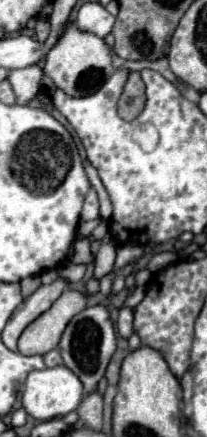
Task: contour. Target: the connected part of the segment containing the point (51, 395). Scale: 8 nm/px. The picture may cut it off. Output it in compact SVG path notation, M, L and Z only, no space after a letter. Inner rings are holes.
M66 366L30 372L22 392L22 404L36 420L66 416L80 406L80 398L84 398L82 382Z

